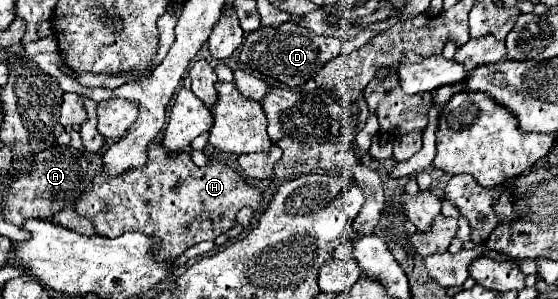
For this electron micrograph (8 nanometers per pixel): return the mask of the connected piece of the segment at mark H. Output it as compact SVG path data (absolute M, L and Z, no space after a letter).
M152 142L148 146L148 164L142 170L128 170L118 178L108 176L106 172L96 174L92 186L82 194L76 202L76 212L88 218L100 236L120 236L124 232L142 232L146 236L154 236L162 240L162 250L158 252L160 258L178 258L186 248L202 242L214 240L220 234L226 234L230 228L236 226L236 214L242 208L260 208L262 204L262 190L248 182L238 170L210 160L206 166L196 166L190 160L188 152L166 152L160 142Z

